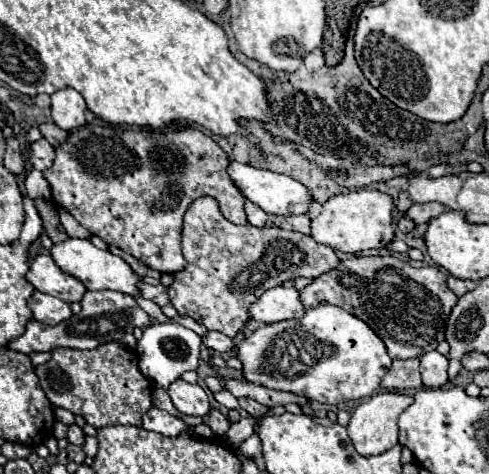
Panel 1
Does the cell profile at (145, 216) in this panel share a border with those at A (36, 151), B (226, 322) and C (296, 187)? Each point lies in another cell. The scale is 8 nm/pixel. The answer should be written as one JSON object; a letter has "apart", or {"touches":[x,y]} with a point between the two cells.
{"A":{"touches":[52,162]},"B":{"touches":[182,225]},"C":{"touches":[234,182]}}

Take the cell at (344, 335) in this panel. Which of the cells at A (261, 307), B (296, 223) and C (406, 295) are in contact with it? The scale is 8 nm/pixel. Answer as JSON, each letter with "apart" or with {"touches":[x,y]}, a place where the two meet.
{"A":{"touches":[285,319]},"B":"apart","C":{"touches":[357,318]}}

